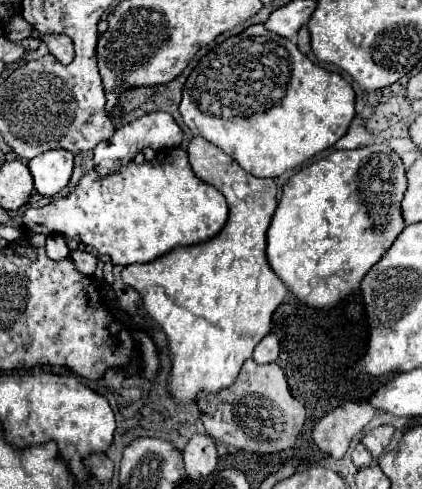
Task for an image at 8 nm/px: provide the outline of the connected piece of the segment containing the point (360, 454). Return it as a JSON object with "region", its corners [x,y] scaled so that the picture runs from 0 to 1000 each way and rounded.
{"region":[[[851,904],[846,912],[841,912],[841,920],[836,920],[836,949],[846,953],[846,957],[860,957],[860,953],[870,953],[870,949],[879,949],[884,945],[884,933],[879,933],[879,924]]]}

